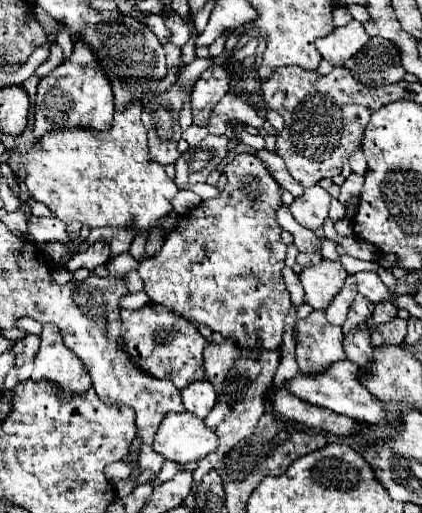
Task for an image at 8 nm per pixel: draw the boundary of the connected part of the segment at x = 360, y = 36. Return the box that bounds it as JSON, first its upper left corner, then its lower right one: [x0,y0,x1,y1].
[317,20,369,66]

